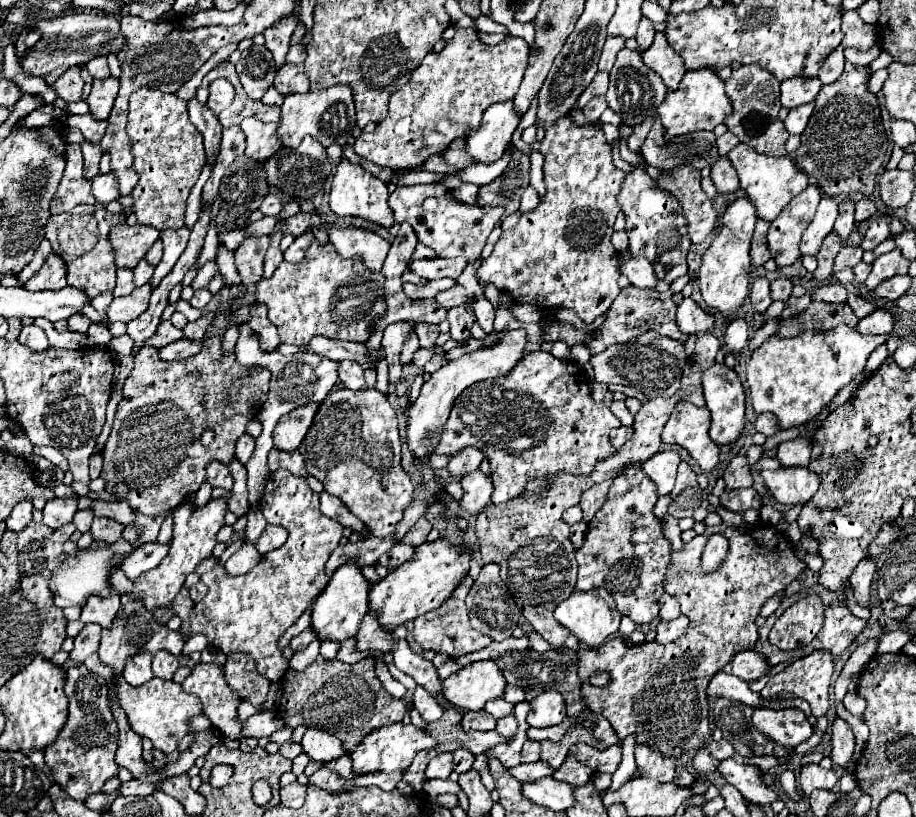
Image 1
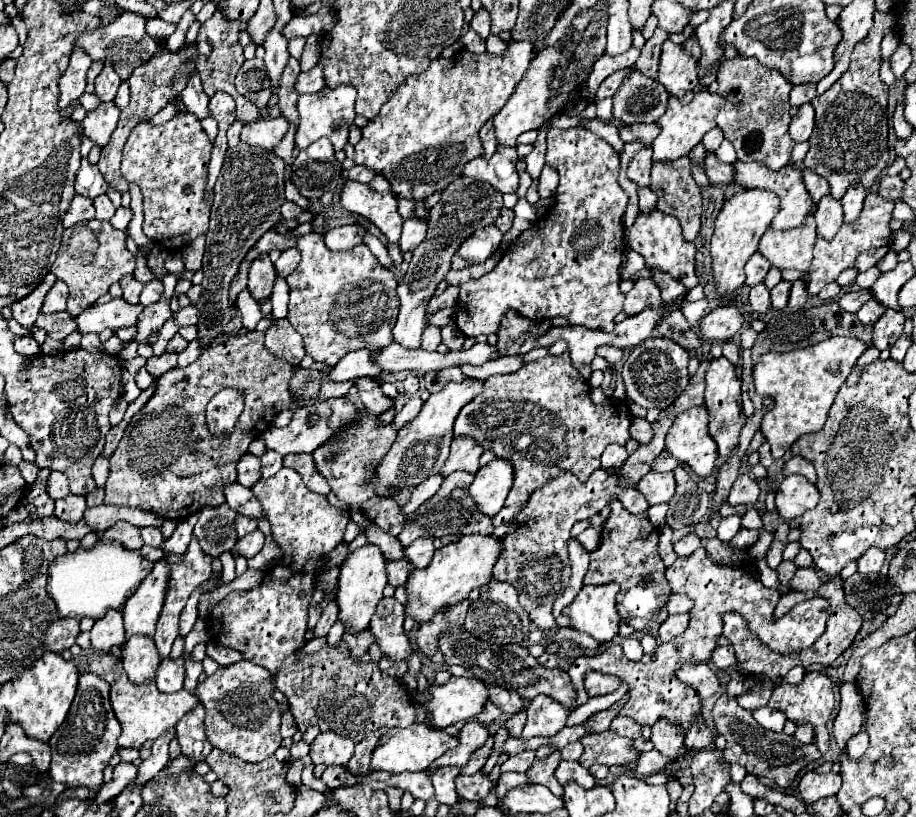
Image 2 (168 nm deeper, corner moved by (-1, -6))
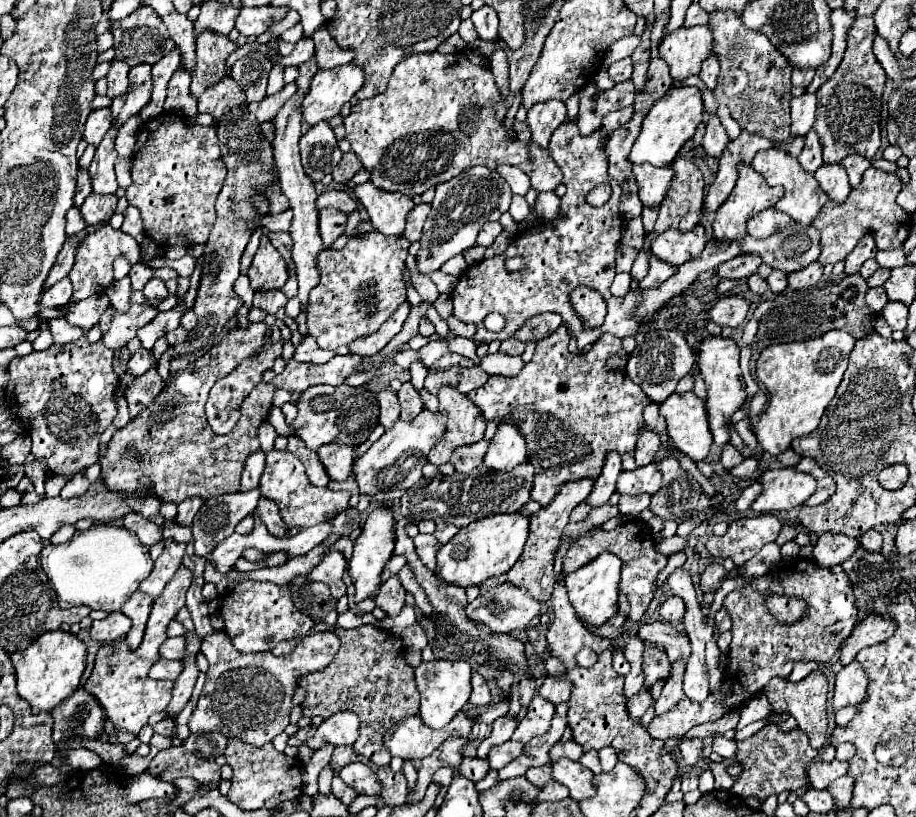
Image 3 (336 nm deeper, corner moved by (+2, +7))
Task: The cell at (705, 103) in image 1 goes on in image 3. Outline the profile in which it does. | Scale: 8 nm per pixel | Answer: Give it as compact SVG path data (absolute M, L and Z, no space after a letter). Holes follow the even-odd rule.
M697 86L669 88L665 96L649 110L637 142L631 148L629 162L649 162L653 166L667 166L673 162L681 146L695 136L697 126L703 122L703 100Z

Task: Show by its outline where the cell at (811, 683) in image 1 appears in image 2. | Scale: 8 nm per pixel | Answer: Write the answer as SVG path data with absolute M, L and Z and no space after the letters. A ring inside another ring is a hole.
M806 673L804 681L800 685L790 685L790 683L782 683L778 687L774 687L774 693L770 697L768 707L772 709L780 709L786 713L786 717L790 721L794 721L796 725L812 725L814 729L814 743L820 749L820 753L828 753L830 749L830 735L828 735L828 719L832 715L834 709L834 691L832 691L832 681L822 675L822 673Z

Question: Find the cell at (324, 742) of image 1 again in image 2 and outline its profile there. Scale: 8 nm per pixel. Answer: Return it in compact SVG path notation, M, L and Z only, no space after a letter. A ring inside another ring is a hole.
M334 731L320 733L310 745L312 763L318 765L346 765L354 753L354 743L348 737L336 735Z

